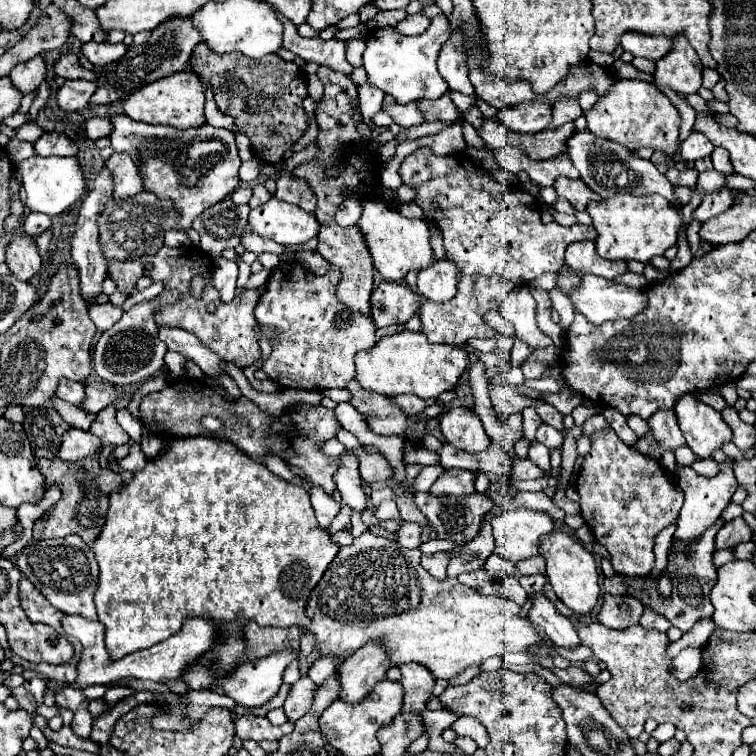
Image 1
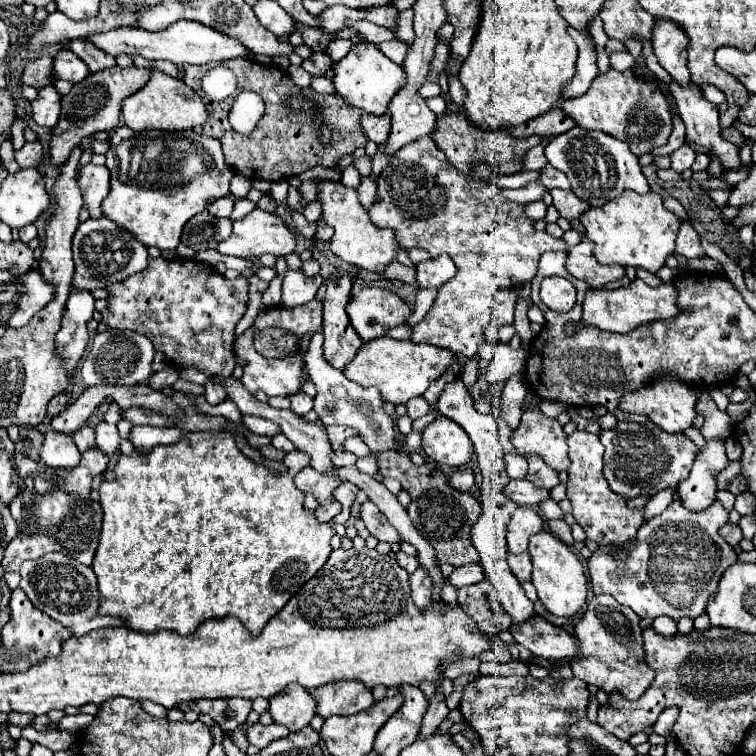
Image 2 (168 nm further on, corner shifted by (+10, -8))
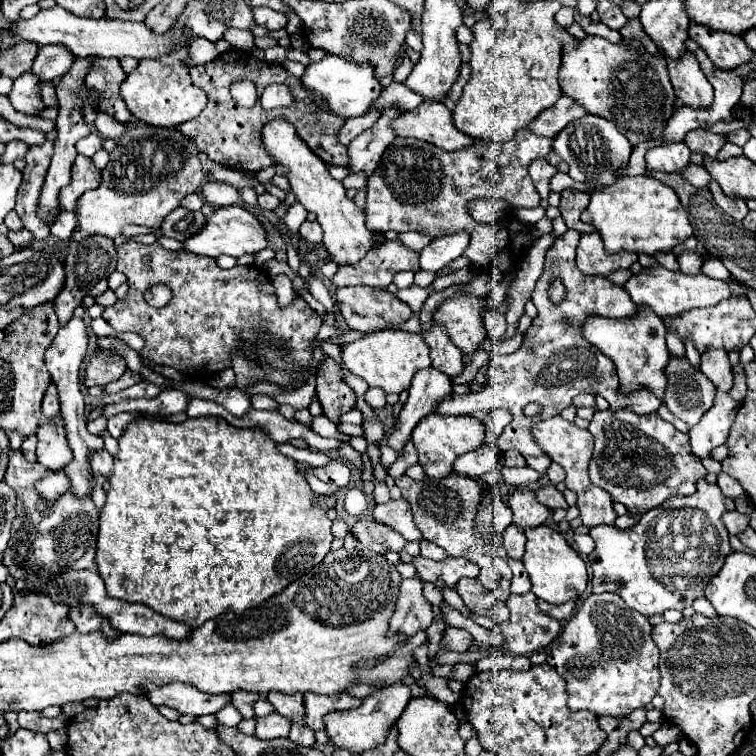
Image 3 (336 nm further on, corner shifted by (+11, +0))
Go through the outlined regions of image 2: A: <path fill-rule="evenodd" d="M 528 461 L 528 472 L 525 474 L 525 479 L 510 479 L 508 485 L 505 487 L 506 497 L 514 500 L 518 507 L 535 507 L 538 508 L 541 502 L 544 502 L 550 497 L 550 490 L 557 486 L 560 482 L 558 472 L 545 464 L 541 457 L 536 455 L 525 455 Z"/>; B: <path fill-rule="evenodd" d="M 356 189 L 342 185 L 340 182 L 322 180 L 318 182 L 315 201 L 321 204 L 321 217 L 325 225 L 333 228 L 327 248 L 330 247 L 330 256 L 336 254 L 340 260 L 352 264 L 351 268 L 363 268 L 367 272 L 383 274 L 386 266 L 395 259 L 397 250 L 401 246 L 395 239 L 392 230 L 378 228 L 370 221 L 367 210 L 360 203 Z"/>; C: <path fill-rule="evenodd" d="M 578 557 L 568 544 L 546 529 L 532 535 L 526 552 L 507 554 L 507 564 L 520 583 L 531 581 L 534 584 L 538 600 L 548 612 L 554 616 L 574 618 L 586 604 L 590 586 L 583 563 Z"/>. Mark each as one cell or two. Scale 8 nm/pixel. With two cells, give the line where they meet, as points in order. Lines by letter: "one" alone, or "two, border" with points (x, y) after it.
A: two, border (525, 479), (535, 486), (549, 490)
B: one
C: two, border (526, 551), (531, 559), (531, 580)

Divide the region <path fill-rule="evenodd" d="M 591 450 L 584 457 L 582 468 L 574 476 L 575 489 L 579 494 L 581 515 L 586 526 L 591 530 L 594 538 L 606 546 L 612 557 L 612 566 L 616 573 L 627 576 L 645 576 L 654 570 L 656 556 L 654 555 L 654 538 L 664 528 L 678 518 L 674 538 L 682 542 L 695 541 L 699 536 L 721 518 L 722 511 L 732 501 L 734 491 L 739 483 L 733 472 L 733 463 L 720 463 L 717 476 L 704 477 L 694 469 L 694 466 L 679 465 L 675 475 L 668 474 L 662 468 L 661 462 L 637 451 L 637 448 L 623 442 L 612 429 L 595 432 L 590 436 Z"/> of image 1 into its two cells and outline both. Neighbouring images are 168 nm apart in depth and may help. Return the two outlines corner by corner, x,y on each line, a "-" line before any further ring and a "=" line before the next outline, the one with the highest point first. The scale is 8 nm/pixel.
612,429
590,436
591,450
574,476
581,515
594,538
606,546
616,573
645,576
654,570
654,538
678,518
685,494
675,475
668,474
661,462
623,442
=
732,462
720,463
718,475
710,478
697,474
694,466
682,467
682,465
679,465
677,467
675,478
680,485
680,489
684,491
685,499
678,516
674,538
682,540
682,542
688,542
690,545
690,542
698,539
704,531
709,530
713,524
716,524
718,518
721,518
722,511
732,501
734,491
739,486
732,465

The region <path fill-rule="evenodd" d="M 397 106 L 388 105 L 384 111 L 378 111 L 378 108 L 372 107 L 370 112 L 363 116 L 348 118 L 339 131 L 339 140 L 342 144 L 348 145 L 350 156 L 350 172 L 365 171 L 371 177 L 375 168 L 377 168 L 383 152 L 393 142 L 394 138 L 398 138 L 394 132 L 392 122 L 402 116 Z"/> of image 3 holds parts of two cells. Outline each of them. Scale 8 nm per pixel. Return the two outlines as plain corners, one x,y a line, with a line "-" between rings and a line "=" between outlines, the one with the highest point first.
388,105
371,128
352,140
348,145
350,156
348,166
351,173
365,171
371,177
385,149
389,147
394,138
398,138
392,122
403,113
404,111
401,111
397,106
=
372,107
371,111
363,116
346,119
345,124
343,124
339,131
340,142
349,145
359,134
371,128
373,123
381,116
381,113
382,111
378,111
378,108

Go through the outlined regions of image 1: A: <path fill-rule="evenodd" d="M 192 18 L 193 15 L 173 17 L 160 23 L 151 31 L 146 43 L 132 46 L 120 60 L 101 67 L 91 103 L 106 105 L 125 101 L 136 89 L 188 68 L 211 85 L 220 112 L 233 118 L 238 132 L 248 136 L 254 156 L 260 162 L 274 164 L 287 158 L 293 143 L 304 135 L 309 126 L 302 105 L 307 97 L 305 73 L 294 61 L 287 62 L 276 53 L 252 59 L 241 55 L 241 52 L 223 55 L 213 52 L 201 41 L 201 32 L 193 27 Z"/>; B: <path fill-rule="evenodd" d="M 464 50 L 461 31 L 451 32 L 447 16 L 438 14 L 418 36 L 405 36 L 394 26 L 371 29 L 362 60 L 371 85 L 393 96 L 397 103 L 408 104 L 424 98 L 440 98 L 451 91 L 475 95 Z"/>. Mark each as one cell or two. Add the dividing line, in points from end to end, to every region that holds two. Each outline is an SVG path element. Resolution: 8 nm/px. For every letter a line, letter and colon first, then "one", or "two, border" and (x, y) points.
A: two, border (200, 40), (192, 50), (188, 67)
B: two, border (451, 32), (439, 49), (436, 60), (437, 72), (447, 83), (449, 91)

